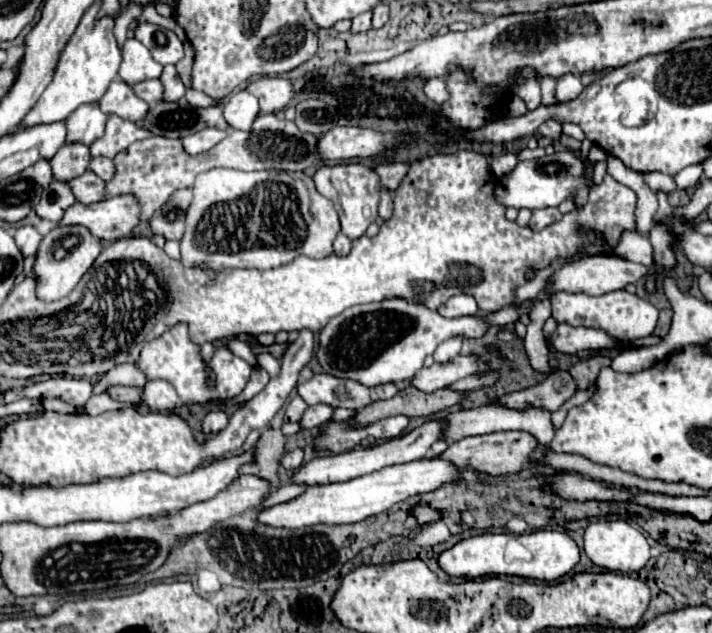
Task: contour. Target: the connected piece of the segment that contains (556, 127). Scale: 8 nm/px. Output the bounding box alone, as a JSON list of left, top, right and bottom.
[538,120,562,142]

